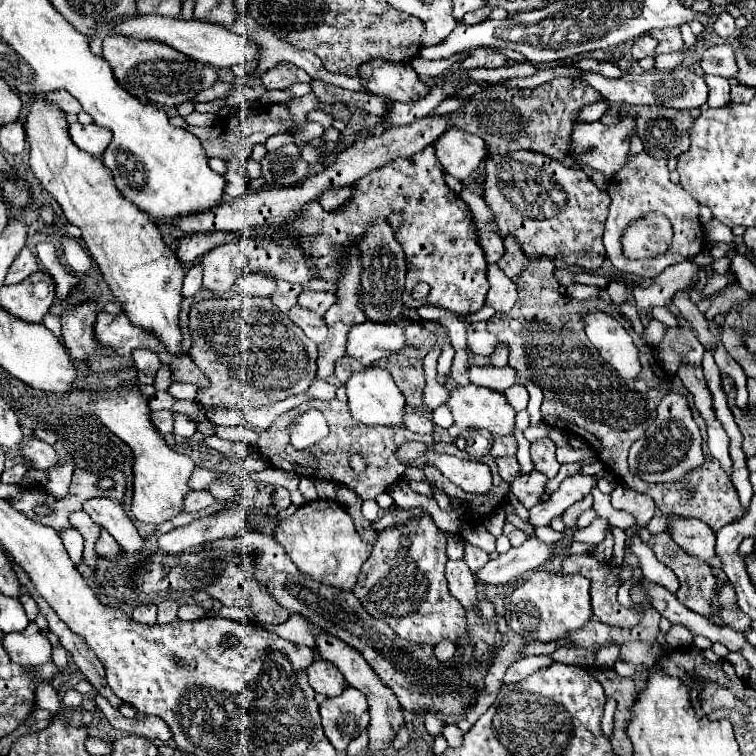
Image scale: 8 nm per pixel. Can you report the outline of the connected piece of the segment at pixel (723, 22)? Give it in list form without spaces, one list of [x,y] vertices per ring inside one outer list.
[[[727,11],[719,13],[719,15],[717,15],[717,21],[713,23],[713,31],[715,31],[719,37],[727,39],[727,37],[735,31],[735,19],[733,19]]]

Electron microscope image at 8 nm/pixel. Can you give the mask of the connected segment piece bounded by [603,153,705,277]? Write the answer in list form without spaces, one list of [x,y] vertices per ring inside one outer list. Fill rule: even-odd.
[[[629,153],[627,155],[627,165],[623,165],[609,181],[607,185],[607,193],[611,197],[611,209],[609,209],[609,217],[605,223],[605,235],[603,235],[603,243],[605,243],[605,251],[607,251],[607,259],[613,263],[613,267],[621,273],[633,273],[639,277],[657,277],[663,269],[667,269],[669,265],[681,263],[687,257],[699,253],[705,247],[705,233],[699,221],[699,203],[681,187],[671,183],[669,179],[669,169],[667,169],[667,159],[655,159],[649,157],[647,153]],[[645,213],[665,213],[667,219],[673,225],[675,231],[675,239],[677,239],[677,255],[661,255],[655,259],[627,259],[621,255],[621,233],[623,229],[629,225],[629,221],[643,217]]]

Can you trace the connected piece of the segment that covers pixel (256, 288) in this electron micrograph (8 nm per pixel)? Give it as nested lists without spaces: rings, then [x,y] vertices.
[[[247,273],[237,281],[237,285],[229,293],[223,293],[223,299],[235,297],[235,293],[255,295],[255,297],[271,297],[273,291],[275,291],[275,281],[273,279],[265,279],[265,275]]]

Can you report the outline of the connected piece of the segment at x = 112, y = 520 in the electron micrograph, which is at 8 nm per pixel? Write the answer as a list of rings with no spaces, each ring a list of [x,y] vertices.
[[[91,499],[85,501],[83,511],[87,511],[87,515],[101,525],[105,531],[109,531],[115,541],[127,551],[127,553],[141,553],[141,549],[145,547],[143,537],[137,533],[133,521],[125,515],[123,507],[119,501],[111,501],[111,499]]]

